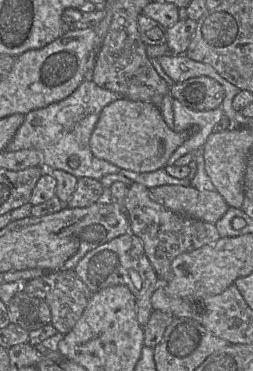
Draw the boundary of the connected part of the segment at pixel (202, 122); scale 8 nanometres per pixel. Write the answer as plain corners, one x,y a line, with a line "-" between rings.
174,98
172,108
174,112
174,130
176,132
189,131
189,137
173,152
168,165
174,165
174,162
183,155
202,148
214,127
224,115
220,107
207,111
195,111

